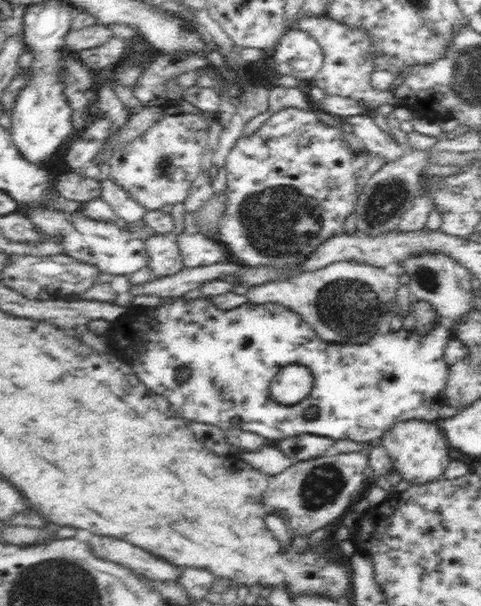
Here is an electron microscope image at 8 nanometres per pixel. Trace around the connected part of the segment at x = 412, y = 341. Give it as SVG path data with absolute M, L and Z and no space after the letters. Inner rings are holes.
M172 298L170 302L162 306L157 306L155 309L149 309L149 326L146 328L145 338L142 341L143 351L139 353L139 357L135 357L132 360L131 367L137 374L137 377L146 387L149 387L151 391L155 391L157 395L163 395L169 399L169 403L173 407L181 407L181 409L175 409L181 417L185 419L191 419L191 421L199 421L199 423L209 423L209 425L217 425L222 430L228 430L231 428L240 428L246 432L253 432L257 435L261 435L265 439L285 439L302 433L309 433L313 435L327 436L331 439L351 439L357 443L369 443L374 439L381 438L381 435L385 431L389 431L393 425L401 423L401 421L409 421L409 419L420 419L421 421L431 421L439 417L439 411L441 407L446 407L446 396L444 395L447 375L449 375L449 365L444 360L444 349L447 347L447 343L453 340L453 335L450 331L441 325L440 321L432 328L429 333L418 333L415 329L412 331L397 331L388 332L386 334L373 335L369 341L362 344L338 344L335 342L323 341L311 326L309 326L299 314L295 311L291 311L278 303L263 303L263 305L253 305L252 303L246 303L231 310L221 310L217 308L209 298L196 298L194 300L185 300L185 298ZM297 364L305 365L313 373L315 377L315 389L312 393L303 401L299 401L295 405L283 405L273 400L270 393L271 380L277 372L286 365ZM187 368L191 370L191 377L185 381L185 383L177 383L175 381L175 373L177 369ZM309 407L317 407L318 416L313 420L307 420L305 418L305 411Z

